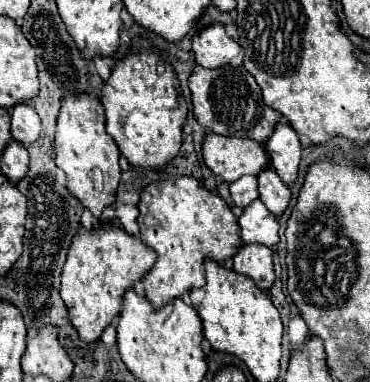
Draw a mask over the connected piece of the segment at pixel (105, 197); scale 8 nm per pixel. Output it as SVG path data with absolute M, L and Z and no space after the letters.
M76 95L62 101L62 109L56 125L54 161L58 169L66 173L66 189L80 201L82 207L100 219L104 207L110 207L116 199L120 181L120 151L116 141L106 133L104 107L100 99L92 95Z

